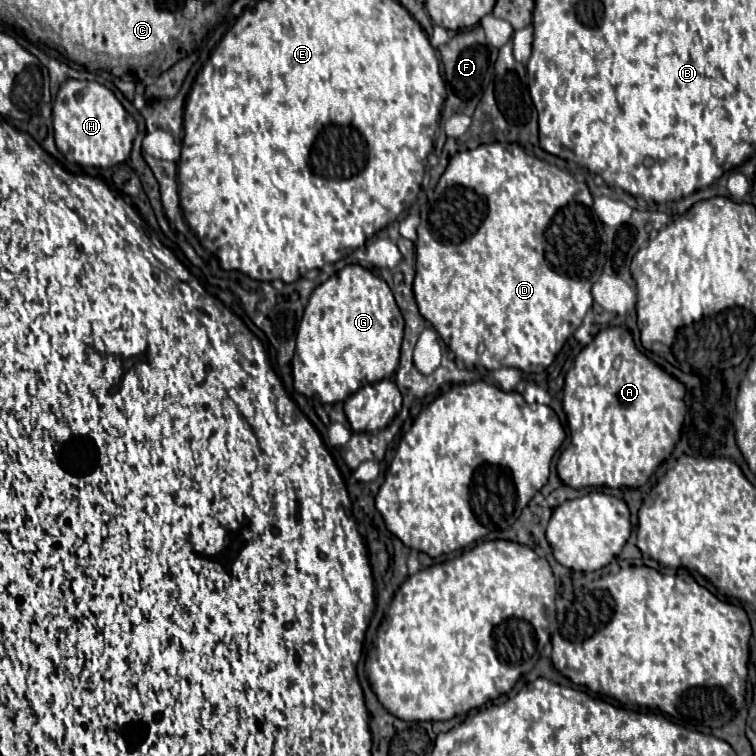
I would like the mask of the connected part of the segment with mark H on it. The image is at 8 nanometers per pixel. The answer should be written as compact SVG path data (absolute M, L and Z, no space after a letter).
M64 81L54 99L52 119L56 145L72 163L82 167L114 167L130 157L136 121L126 113L116 95L96 81Z

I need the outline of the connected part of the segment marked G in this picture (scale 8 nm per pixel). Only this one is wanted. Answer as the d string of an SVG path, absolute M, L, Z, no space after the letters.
M346 265L342 271L314 289L304 309L291 362L294 388L306 397L318 397L322 403L338 403L348 399L352 393L368 383L392 377L400 359L402 333L404 317L394 301L388 283L360 265Z

